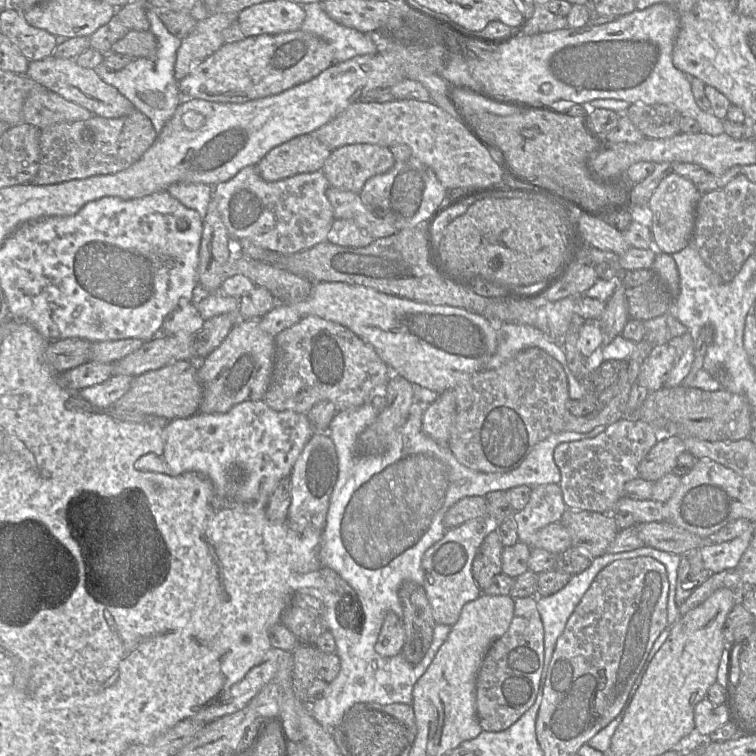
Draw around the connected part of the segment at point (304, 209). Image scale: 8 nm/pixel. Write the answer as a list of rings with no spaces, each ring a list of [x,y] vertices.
[[[256,165],[246,166],[233,178],[214,186],[215,199],[224,226],[233,241],[247,239],[254,244],[279,254],[294,254],[327,241],[334,221],[332,206],[326,191],[329,183],[319,170],[297,174],[275,182],[266,182],[259,175]]]

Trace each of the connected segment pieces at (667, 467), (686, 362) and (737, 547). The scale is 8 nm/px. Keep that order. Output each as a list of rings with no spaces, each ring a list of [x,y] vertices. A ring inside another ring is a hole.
[[[661,435],[658,442],[640,463],[638,478],[657,482],[672,472],[679,455],[686,452],[683,439],[679,435]]]
[[[689,332],[672,338],[669,343],[675,351],[673,367],[665,382],[665,387],[672,388],[684,384],[695,358],[694,341]]]
[[[749,527],[742,535],[731,541],[701,547],[700,553],[705,568],[712,574],[736,568],[754,532],[755,527]]]

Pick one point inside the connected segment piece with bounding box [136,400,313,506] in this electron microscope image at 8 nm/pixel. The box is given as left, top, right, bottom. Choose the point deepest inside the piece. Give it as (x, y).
(245, 453)

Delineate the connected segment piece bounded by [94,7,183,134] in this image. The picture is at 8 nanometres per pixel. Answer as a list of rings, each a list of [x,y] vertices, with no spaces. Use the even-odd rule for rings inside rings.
[[[148,7],[146,16],[150,23],[149,31],[156,37],[158,42],[156,59],[135,58],[119,71],[110,71],[101,63],[94,70],[104,82],[115,87],[127,98],[134,105],[135,109],[146,115],[158,134],[183,100],[179,91],[178,81],[174,76],[176,53],[181,44],[181,39],[172,35],[167,30],[153,7]],[[154,92],[162,93],[165,96],[166,103],[163,108],[153,108],[146,104],[146,96]]]

